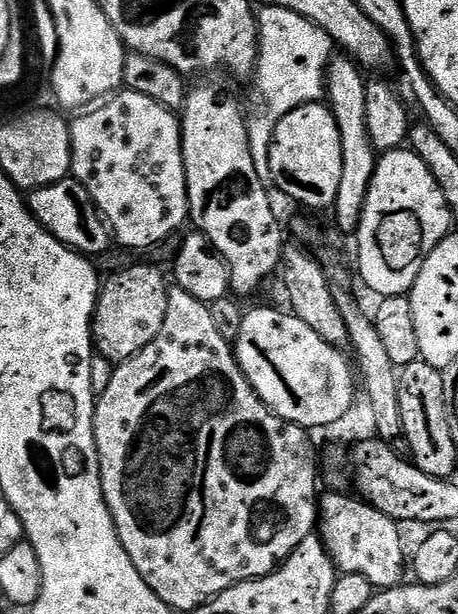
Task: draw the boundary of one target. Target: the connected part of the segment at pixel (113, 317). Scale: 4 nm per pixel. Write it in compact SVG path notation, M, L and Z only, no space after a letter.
M133 264L120 268L102 281L91 321L94 351L112 362L128 360L145 350L145 346L161 334L161 322L165 322L169 288L163 285L162 274L147 264Z

